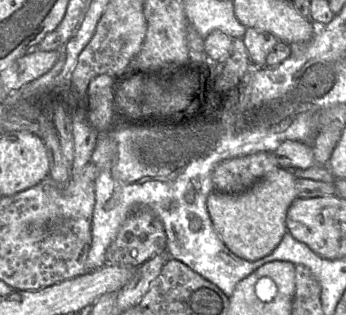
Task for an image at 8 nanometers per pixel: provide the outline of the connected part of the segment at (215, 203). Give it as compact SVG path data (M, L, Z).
M278 168L270 171L250 189L238 194L226 194L213 190L207 198L207 210L215 231L226 247L237 257L256 261L271 254L287 233L286 216L291 204L298 198L297 178L291 170Z

